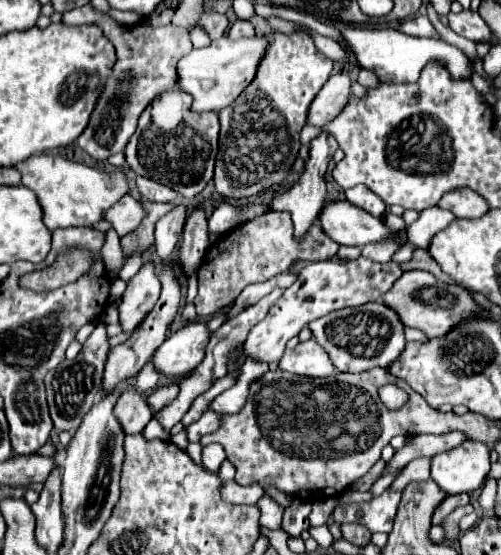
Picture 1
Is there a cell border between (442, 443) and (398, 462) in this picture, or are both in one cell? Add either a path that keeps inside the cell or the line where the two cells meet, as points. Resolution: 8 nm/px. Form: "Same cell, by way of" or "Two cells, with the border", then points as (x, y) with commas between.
Same cell, by way of (419, 445)

